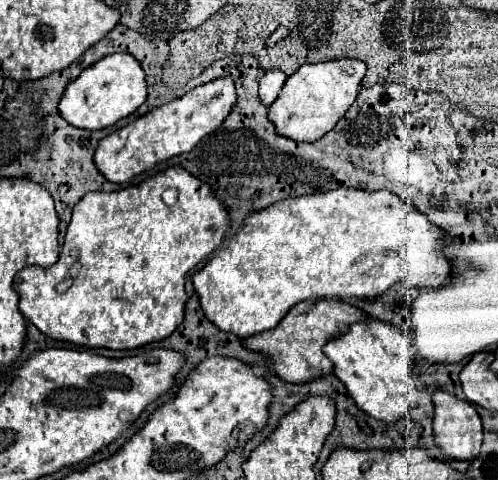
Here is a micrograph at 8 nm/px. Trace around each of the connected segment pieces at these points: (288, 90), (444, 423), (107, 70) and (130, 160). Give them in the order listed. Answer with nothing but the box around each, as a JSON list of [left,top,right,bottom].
[[268,58,366,142],[434,394,482,460],[58,54,148,130],[94,78,236,184]]

